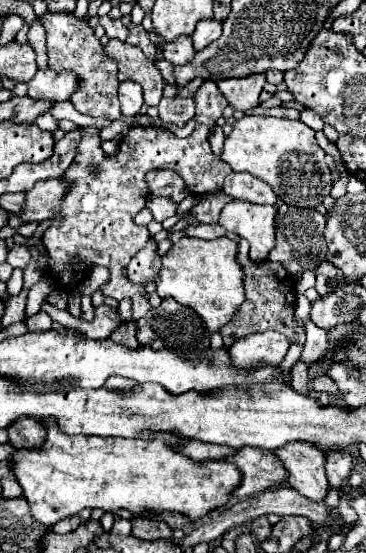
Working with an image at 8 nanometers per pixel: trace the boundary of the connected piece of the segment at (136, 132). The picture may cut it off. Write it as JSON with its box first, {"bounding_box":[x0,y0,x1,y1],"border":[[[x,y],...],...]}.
{"bounding_box":[44,81,232,321],"border":[[[204,81],[194,97],[196,105],[202,107],[196,109],[196,129],[186,139],[180,139],[160,127],[132,127],[122,139],[120,151],[108,157],[100,147],[96,127],[84,127],[76,159],[64,175],[68,191],[62,197],[60,213],[50,219],[52,225],[44,231],[44,245],[50,253],[48,273],[66,287],[70,283],[78,283],[90,265],[106,265],[110,269],[110,283],[102,287],[102,293],[118,301],[122,297],[130,297],[134,301],[134,321],[142,319],[150,311],[150,303],[142,295],[144,287],[130,283],[130,279],[122,275],[122,267],[126,267],[126,263],[130,263],[130,259],[151,238],[147,227],[134,223],[134,215],[146,206],[149,194],[146,173],[152,169],[172,169],[186,181],[186,187],[192,193],[222,191],[224,177],[232,173],[226,163],[212,155],[208,143],[210,129],[228,107],[226,97],[218,91],[214,81]]]}

